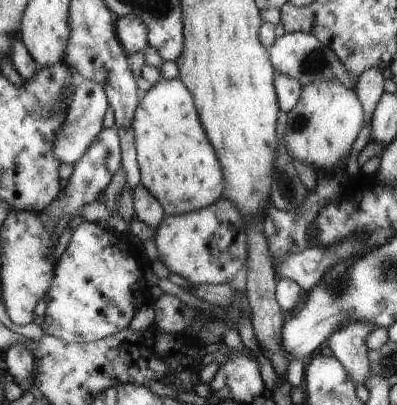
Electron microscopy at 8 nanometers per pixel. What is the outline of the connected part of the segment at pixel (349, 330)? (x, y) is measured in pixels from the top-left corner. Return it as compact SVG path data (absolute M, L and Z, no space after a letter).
M351 320L335 330L329 338L328 346L333 350L333 355L342 362L356 385L363 385L369 378L367 338L376 328L371 322Z

